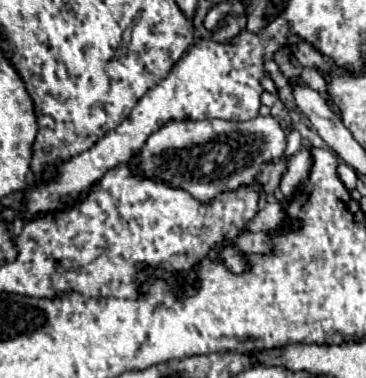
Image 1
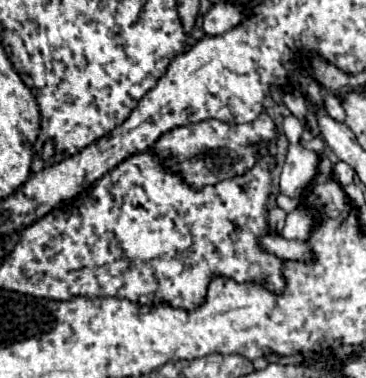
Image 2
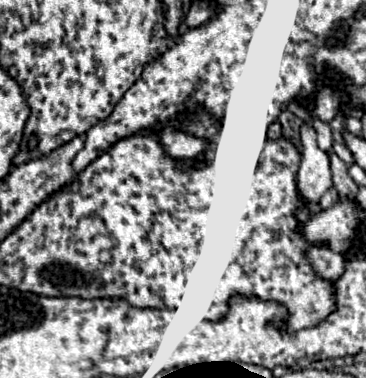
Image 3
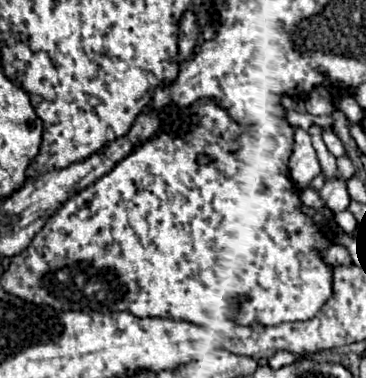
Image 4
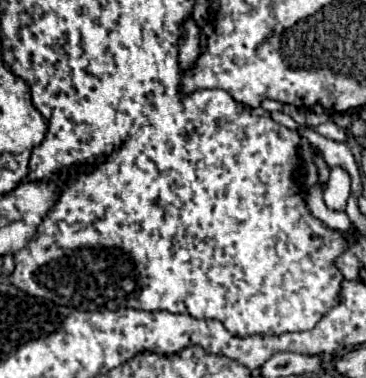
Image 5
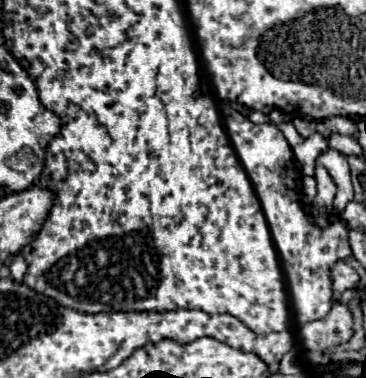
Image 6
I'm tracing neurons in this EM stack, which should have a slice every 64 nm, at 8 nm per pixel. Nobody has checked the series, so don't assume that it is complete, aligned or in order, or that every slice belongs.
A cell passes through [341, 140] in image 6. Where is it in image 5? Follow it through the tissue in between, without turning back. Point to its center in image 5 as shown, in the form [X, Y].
[331, 131]

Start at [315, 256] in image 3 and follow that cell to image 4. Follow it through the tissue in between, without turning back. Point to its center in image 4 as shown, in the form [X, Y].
[338, 254]

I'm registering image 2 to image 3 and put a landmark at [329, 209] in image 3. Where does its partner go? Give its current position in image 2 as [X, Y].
[311, 203]

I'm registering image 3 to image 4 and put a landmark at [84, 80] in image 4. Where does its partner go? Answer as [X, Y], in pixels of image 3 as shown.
[74, 69]

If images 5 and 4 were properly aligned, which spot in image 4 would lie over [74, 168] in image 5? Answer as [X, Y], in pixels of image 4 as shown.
[72, 175]

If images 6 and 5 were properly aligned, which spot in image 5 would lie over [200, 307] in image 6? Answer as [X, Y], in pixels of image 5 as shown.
[188, 311]

